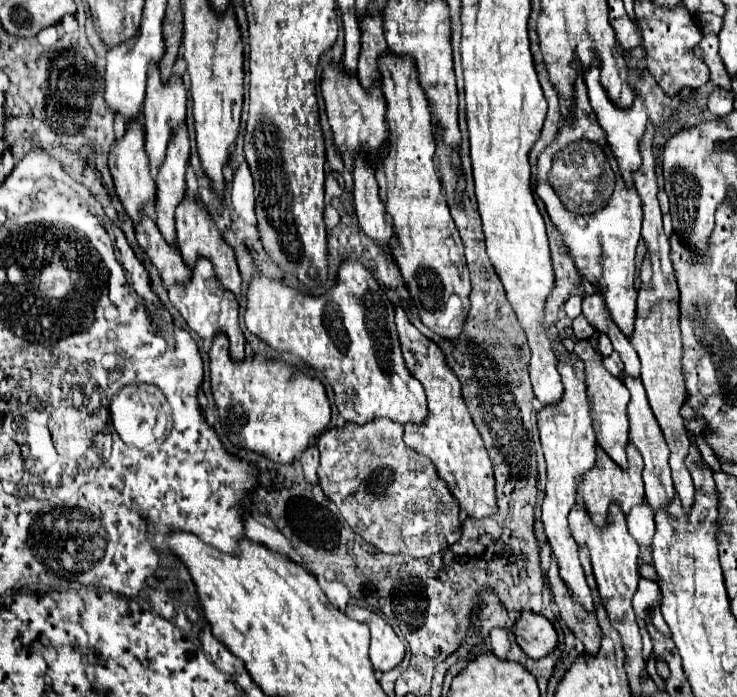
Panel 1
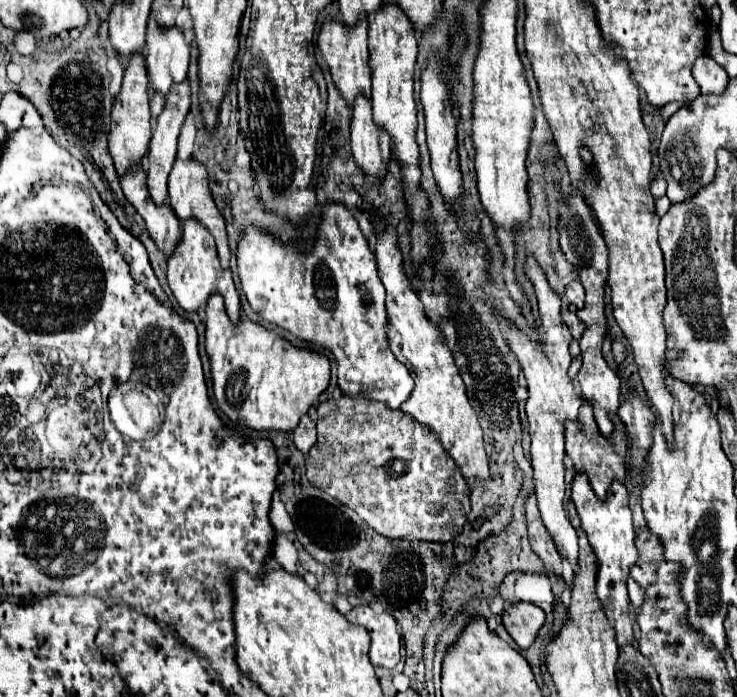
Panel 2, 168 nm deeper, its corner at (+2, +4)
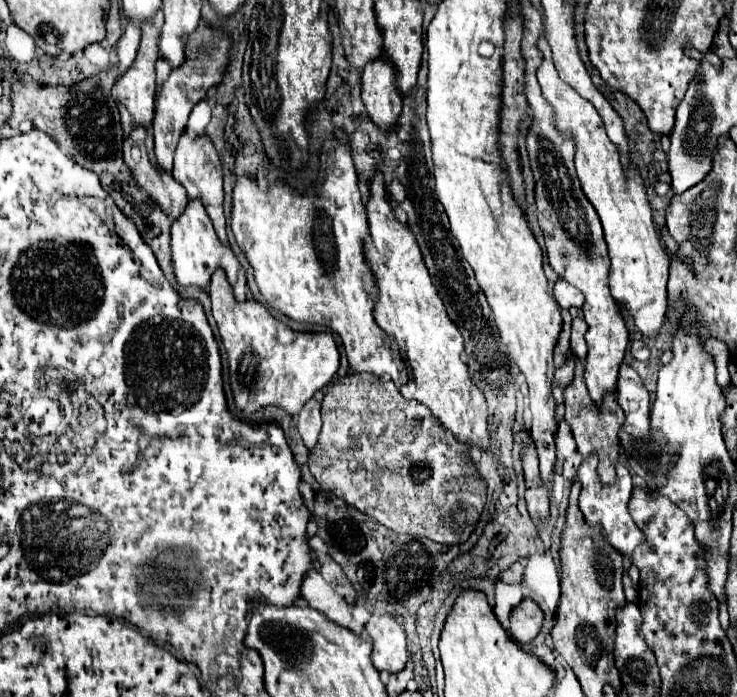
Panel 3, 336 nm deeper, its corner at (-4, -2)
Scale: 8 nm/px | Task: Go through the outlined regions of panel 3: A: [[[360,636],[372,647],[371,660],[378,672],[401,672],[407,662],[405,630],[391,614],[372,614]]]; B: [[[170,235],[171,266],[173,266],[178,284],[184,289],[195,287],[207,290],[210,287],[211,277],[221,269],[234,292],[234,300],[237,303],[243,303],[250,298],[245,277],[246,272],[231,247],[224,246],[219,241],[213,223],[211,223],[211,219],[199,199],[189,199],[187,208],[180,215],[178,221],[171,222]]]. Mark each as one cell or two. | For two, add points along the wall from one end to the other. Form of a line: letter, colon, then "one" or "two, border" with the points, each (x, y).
A: one
B: one

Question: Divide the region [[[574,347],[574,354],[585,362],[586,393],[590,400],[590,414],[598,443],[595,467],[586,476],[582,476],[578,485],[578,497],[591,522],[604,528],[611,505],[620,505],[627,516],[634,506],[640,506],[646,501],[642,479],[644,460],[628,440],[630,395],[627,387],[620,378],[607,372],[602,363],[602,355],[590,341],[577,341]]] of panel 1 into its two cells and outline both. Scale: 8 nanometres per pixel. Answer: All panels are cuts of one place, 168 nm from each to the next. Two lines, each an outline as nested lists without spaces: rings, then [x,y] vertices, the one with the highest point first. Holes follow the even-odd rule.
[[[577,341],[574,345],[574,354],[585,362],[586,393],[590,400],[590,414],[596,433],[597,443],[607,452],[619,468],[628,468],[626,449],[628,440],[628,405],[630,395],[627,387],[620,378],[615,378],[607,372],[602,363],[602,355],[590,341]]]
[[[629,443],[626,449],[628,459],[627,469],[619,468],[599,445],[596,450],[597,458],[595,467],[586,476],[582,476],[582,481],[578,485],[578,497],[579,502],[584,506],[585,511],[587,511],[591,522],[599,528],[604,528],[607,525],[607,517],[611,505],[620,505],[621,510],[627,516],[634,506],[640,506],[643,501],[646,501],[642,479],[644,460],[631,443]]]

